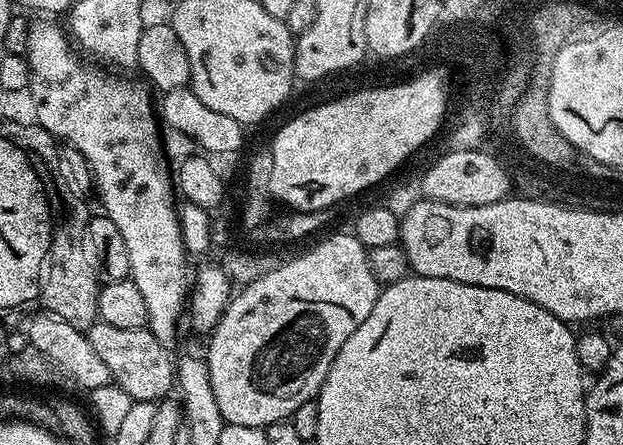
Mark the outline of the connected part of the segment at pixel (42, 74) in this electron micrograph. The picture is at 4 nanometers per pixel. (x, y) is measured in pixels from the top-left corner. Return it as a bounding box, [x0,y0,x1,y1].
[23,22,191,348]

